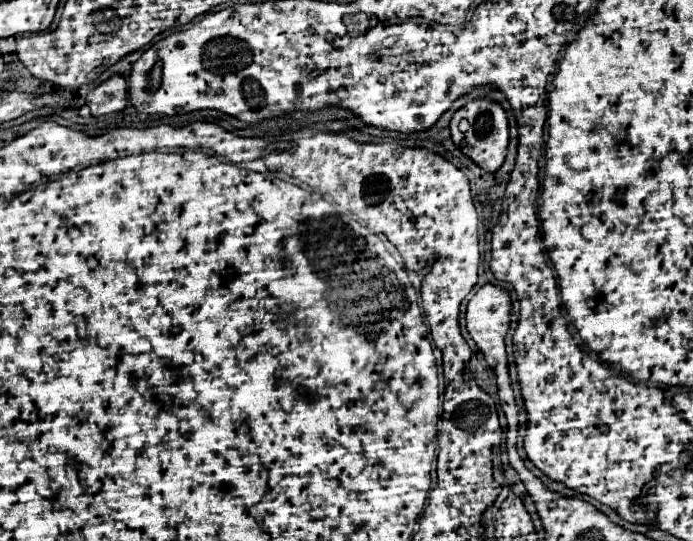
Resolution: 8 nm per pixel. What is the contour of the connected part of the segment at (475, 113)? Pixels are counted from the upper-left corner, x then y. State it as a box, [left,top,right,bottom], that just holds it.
[451,99,509,173]

